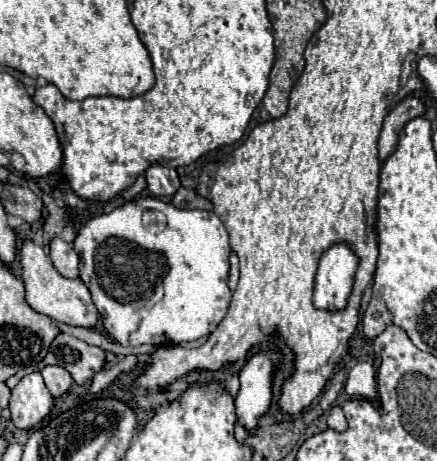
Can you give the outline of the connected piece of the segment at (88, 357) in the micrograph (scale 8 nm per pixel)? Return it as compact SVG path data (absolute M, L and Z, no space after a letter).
M61 332L49 346L47 356L39 362L39 366L45 364L63 366L77 384L85 384L95 376L95 368L103 368L105 354L97 346L89 346L83 340Z

